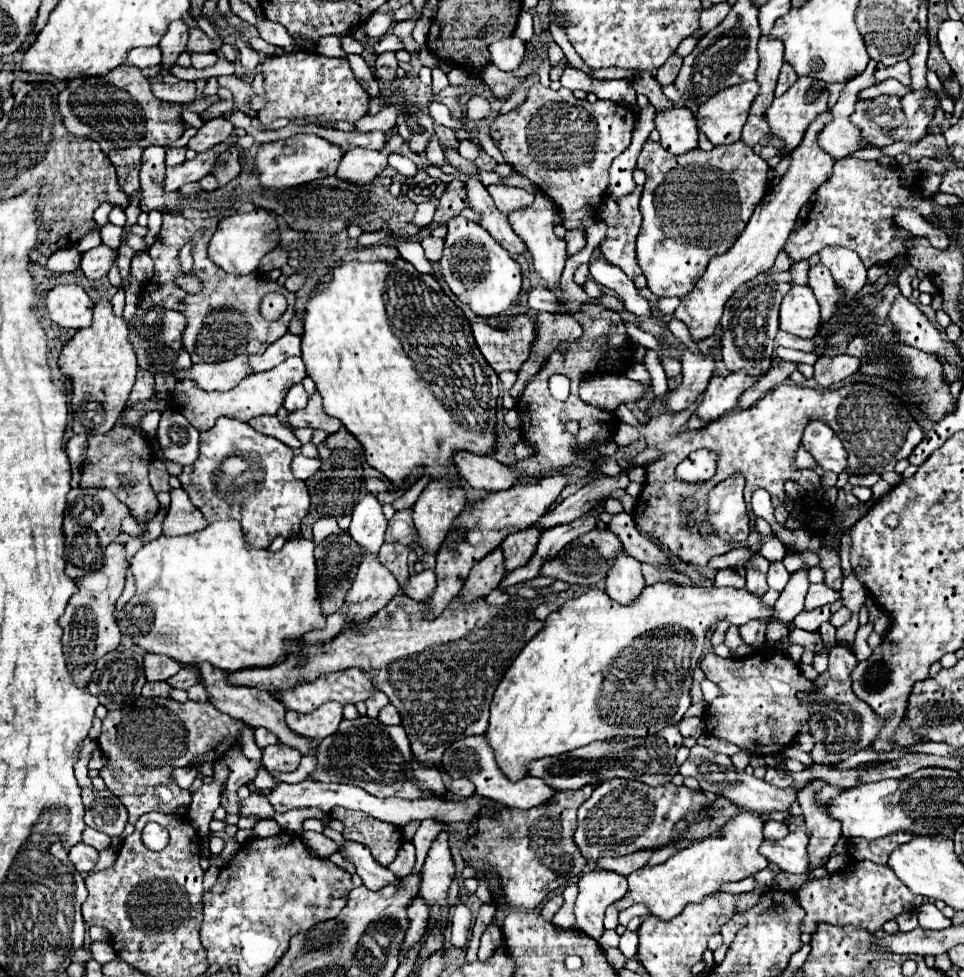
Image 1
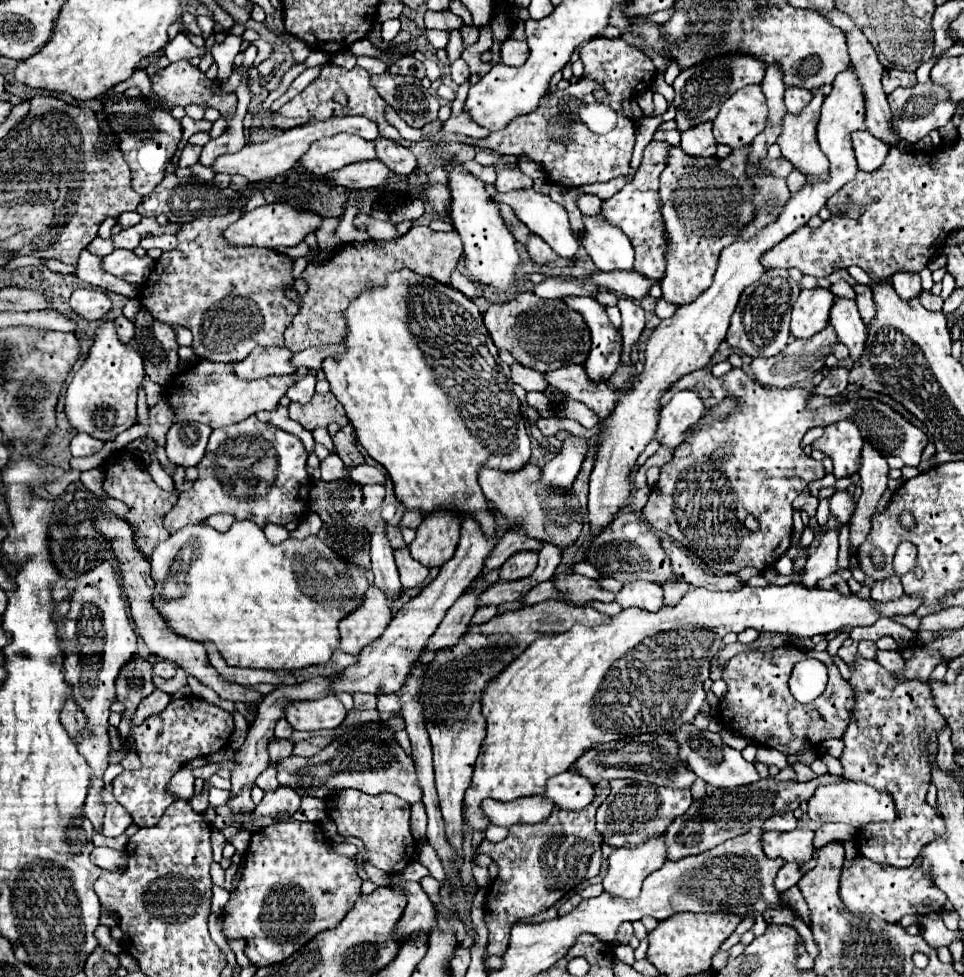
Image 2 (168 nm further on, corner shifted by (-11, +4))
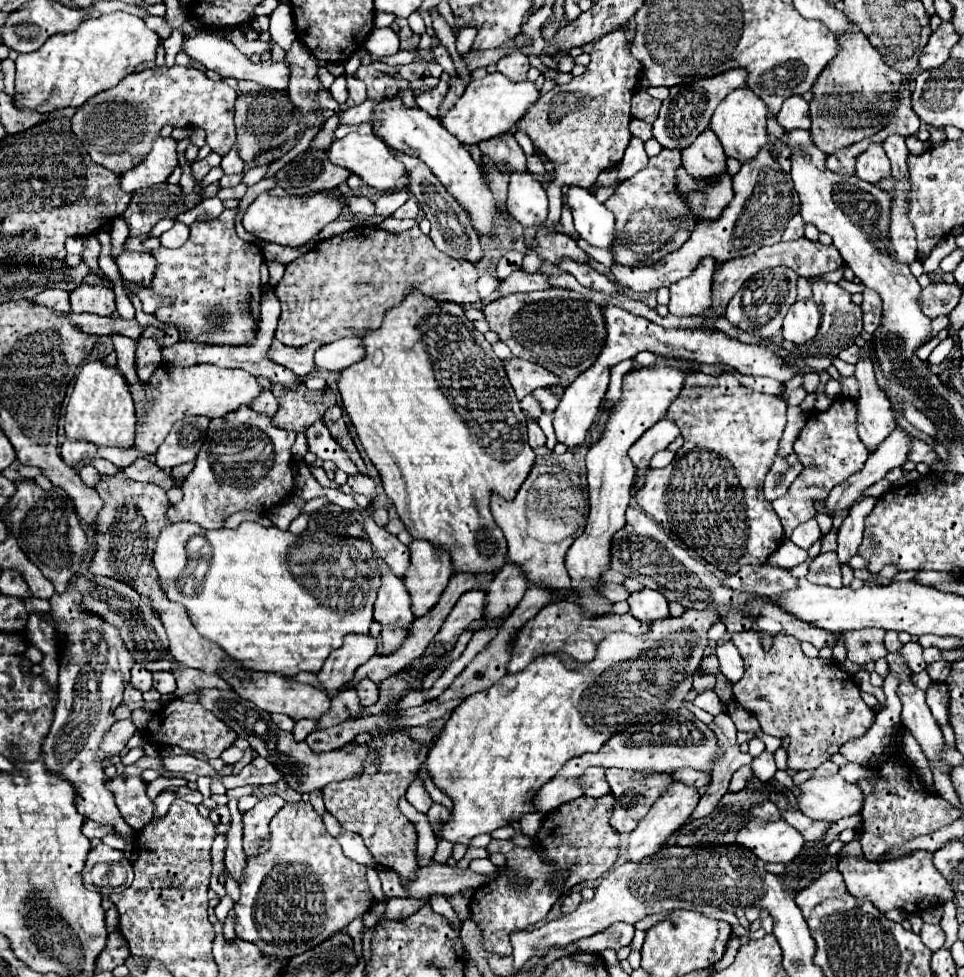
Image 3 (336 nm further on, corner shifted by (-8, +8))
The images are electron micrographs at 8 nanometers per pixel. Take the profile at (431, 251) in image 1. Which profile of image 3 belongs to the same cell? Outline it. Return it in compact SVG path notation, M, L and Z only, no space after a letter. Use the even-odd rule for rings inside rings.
M418 224L402 234L390 234L378 226L356 226L340 236L318 242L308 254L296 258L286 266L284 278L274 290L282 304L276 338L288 346L304 346L314 340L328 344L346 336L362 336L366 328L378 328L382 324L384 312L392 304L398 304L408 294L408 288L418 288L420 292L436 300L466 304L478 302L478 292L474 288L476 280L478 272L474 264L466 260L456 260L440 252L434 246L432 238L422 234Z

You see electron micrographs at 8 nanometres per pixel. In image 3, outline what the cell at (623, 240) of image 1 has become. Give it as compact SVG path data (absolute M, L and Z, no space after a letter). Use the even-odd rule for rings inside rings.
M662 148L658 156L650 158L646 168L616 186L614 194L604 202L604 206L616 216L616 252L612 254L618 264L654 264L668 252L680 248L692 234L696 222L684 216L684 204L680 204L680 198L676 196L674 168L678 166L680 150Z

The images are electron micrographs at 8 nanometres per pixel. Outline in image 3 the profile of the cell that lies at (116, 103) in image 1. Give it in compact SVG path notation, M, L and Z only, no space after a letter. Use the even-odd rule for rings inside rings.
M156 136L152 142L152 150L144 154L144 158L138 164L134 164L130 170L122 174L120 186L124 192L132 194L140 188L166 182L166 178L172 174L176 166L176 140L172 136Z

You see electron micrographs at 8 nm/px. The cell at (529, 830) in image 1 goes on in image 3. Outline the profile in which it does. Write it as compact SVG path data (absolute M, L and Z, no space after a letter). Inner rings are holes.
M612 794L592 800L582 796L550 812L540 824L538 832L532 836L530 848L518 846L512 840L492 840L486 846L488 852L502 852L506 856L506 872L502 872L496 880L480 886L470 900L470 914L482 928L488 952L500 956L510 954L512 952L508 940L510 932L524 930L544 920L552 904L560 896L568 894L570 890L568 880L574 868L578 866L582 868L580 882L584 882L600 878L616 862L620 838L618 832L614 832L612 826L608 824L612 816L612 806L614 806ZM540 854L546 854L546 860L542 860ZM508 874L518 874L522 878L522 884L518 884L516 888Z

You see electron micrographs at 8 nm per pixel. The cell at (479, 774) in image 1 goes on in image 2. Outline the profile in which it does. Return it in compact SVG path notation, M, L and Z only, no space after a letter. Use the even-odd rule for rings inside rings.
M563 772L549 778L543 796L553 800L555 806L561 810L581 810L593 802L595 784L589 782L585 776Z

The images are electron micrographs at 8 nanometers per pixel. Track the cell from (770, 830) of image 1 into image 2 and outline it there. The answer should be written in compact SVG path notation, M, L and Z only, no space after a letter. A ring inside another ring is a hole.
M777 812L775 816L771 816L763 830L779 830L779 832L785 832L785 830L793 830L797 826L797 818L793 816L793 812Z

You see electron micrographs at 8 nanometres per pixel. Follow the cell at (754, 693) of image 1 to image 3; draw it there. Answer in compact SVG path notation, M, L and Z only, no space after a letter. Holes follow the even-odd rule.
M756 632L732 636L744 660L744 676L732 684L734 700L760 722L760 728L776 738L790 738L788 768L814 770L824 764L838 748L862 736L874 722L876 712L860 698L854 678L844 672L836 660L808 658L794 636L774 636L774 652L766 652Z

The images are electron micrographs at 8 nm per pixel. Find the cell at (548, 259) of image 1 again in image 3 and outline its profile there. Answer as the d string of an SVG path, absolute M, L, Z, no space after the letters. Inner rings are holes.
M532 174L510 176L506 210L522 226L544 224L548 220L548 198L542 184Z

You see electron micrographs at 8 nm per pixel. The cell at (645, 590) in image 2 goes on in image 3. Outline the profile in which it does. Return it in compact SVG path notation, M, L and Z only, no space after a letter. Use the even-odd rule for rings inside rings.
M644 588L644 590L632 592L632 596L628 596L628 604L630 604L630 614L640 622L652 622L656 618L670 616L668 602L658 590Z

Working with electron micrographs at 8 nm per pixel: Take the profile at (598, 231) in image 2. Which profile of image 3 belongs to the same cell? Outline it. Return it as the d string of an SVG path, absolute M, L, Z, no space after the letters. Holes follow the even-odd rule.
M570 188L568 206L574 216L576 232L590 244L612 252L616 246L614 214L584 188Z

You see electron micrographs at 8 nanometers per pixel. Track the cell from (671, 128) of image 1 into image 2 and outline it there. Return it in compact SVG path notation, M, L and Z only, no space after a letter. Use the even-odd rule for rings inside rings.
M711 122L699 124L687 132L681 132L681 148L689 156L697 158L715 158L717 154L717 142L711 132Z

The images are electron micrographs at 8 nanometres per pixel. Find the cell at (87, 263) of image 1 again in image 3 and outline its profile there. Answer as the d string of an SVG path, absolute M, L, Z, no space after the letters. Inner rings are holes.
M122 252L116 258L118 270L124 280L132 280L140 286L148 286L152 282L152 272L156 268L156 260L148 252Z

